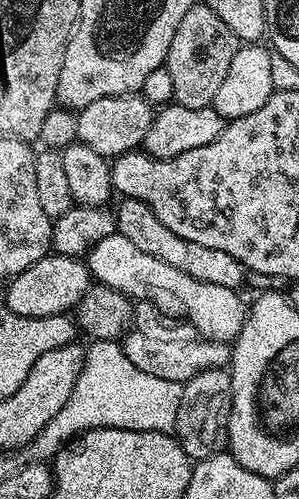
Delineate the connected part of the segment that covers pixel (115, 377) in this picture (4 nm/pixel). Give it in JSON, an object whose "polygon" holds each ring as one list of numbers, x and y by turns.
{"polygon":[[93,341,85,350,85,366,81,374,75,379,75,387,71,391,67,403,63,403,63,407,59,407,59,415,55,415,55,419,51,419,51,423,47,423,47,427,43,427,43,431,39,431,39,435,35,440,25,446,23,450,23,456,25,456,24,460,26,462,48,462,50,459,56,457,58,451,60,451,66,443,73,440,74,437,80,437,82,433,86,433,92,429,130,429,131,431,155,431,156,433,172,434,175,430,175,419,179,415,181,387,182,382,180,381,155,379,155,375,147,375,147,371,139,371,139,367,135,367,135,363,131,363,131,359,127,359,124,348,122,348,117,341]]}

